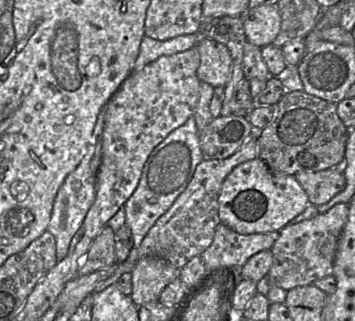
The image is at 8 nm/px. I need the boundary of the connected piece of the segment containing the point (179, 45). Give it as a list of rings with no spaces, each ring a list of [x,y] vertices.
[[[196,34],[180,35],[167,40],[155,40],[146,35],[142,38],[134,70],[144,68],[161,56],[186,51],[196,45],[200,36]]]

